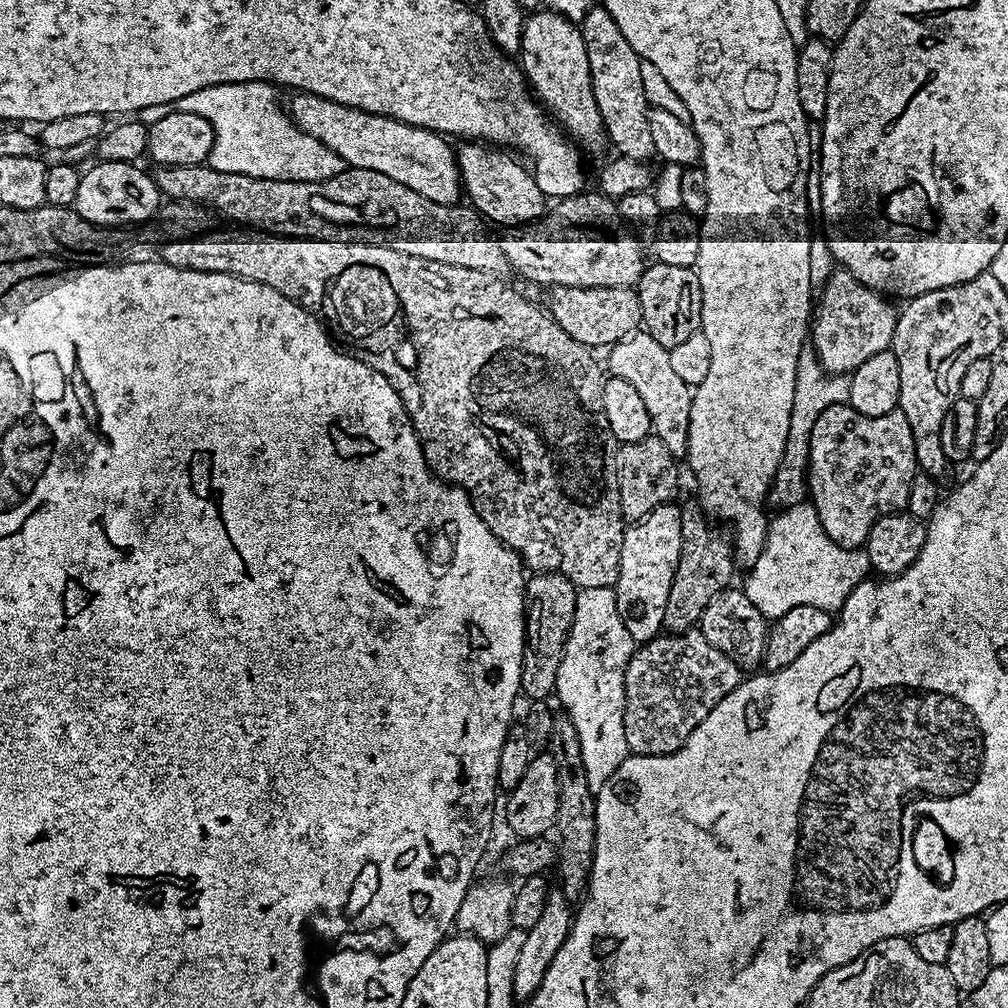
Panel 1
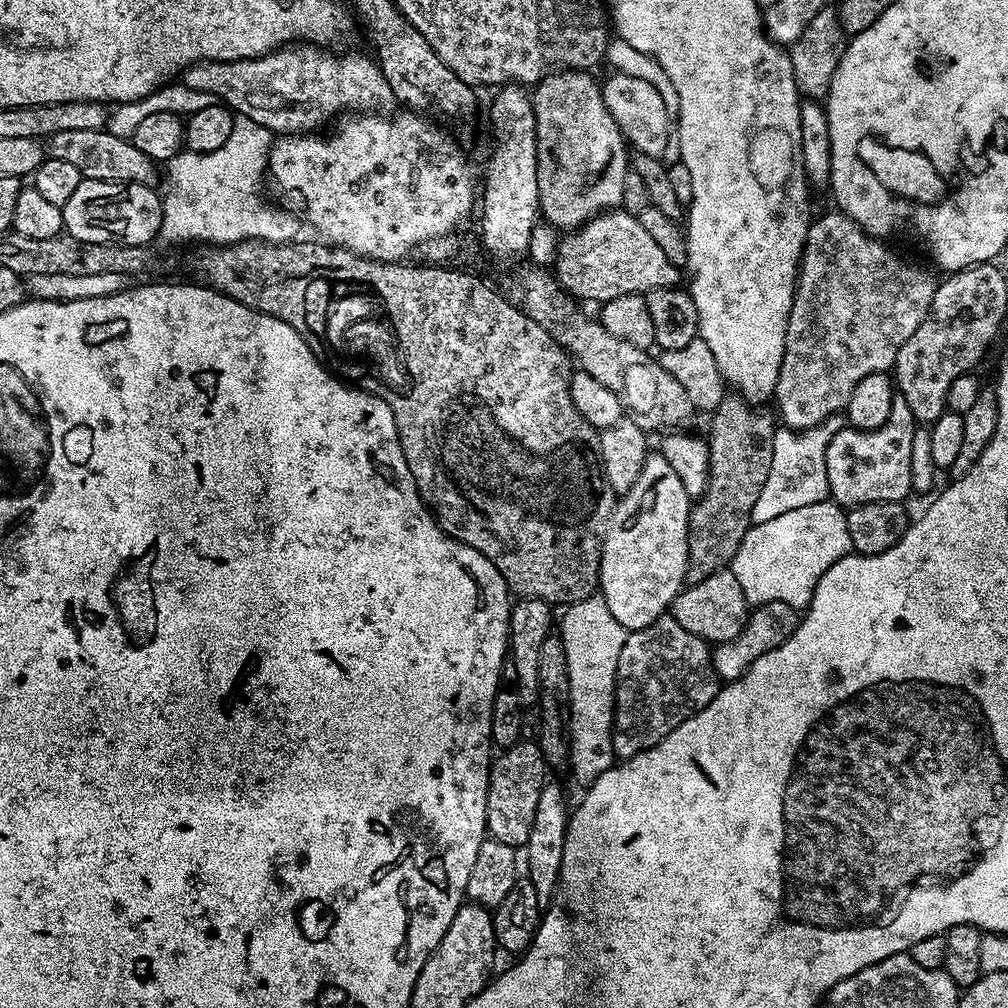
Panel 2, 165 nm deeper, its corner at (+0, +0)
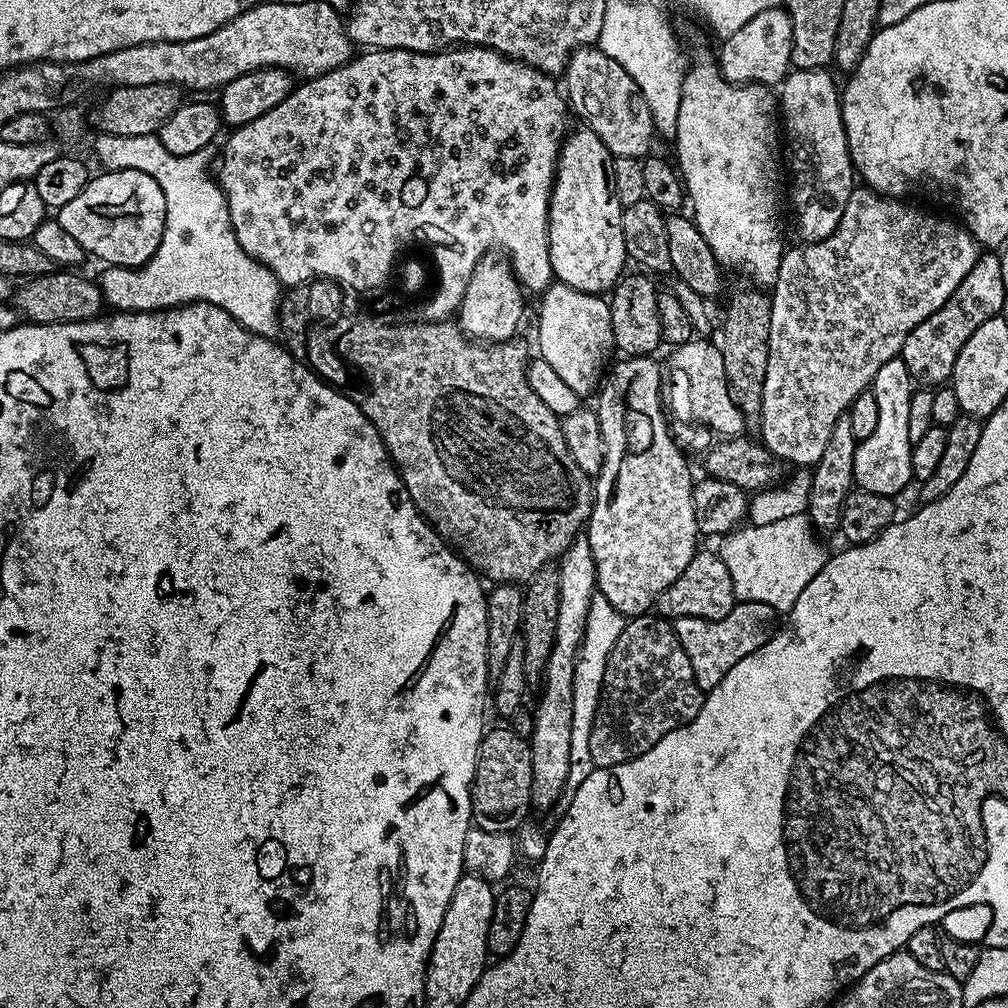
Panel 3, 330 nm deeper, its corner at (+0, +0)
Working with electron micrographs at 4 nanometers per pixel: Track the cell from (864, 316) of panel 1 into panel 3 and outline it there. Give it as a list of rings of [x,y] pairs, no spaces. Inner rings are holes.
[[[856,186],[853,187],[850,194],[850,202],[846,202],[846,210],[842,210],[842,222],[838,222],[834,234],[821,240],[801,243],[799,245],[801,248],[789,247],[785,251],[782,262],[778,266],[778,278],[770,288],[772,313],[770,314],[770,334],[768,335],[768,361],[766,362],[766,382],[762,386],[762,410],[758,425],[761,436],[759,439],[764,447],[771,450],[779,460],[783,460],[789,465],[815,466],[822,458],[822,450],[826,450],[826,442],[830,442],[830,430],[834,430],[834,422],[838,422],[838,418],[847,413],[854,398],[858,398],[858,394],[869,391],[872,379],[876,377],[878,370],[882,370],[882,366],[886,366],[886,362],[899,357],[910,330],[914,330],[914,326],[918,326],[918,322],[930,318],[930,314],[934,314],[934,310],[941,308],[946,302],[946,298],[950,298],[950,294],[954,294],[954,290],[958,290],[958,282],[962,282],[962,278],[966,278],[966,274],[970,274],[974,262],[982,254],[982,248],[963,223],[953,220],[947,220],[944,216],[935,216],[932,212],[923,212],[922,209],[915,208],[912,202],[882,196],[867,186]]]

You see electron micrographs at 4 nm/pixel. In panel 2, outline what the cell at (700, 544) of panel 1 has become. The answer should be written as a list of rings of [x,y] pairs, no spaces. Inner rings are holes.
[[[725,394],[716,411],[711,413],[712,429],[709,430],[708,436],[706,435],[706,490],[691,505],[688,514],[688,584],[697,584],[702,582],[702,578],[710,578],[710,574],[727,569],[734,554],[738,554],[738,546],[742,546],[742,538],[746,538],[748,529],[753,525],[754,502],[758,502],[758,494],[762,494],[762,486],[766,486],[766,478],[770,478],[770,462],[774,462],[774,434],[778,427],[773,413],[764,411],[768,410],[748,403],[739,394]]]

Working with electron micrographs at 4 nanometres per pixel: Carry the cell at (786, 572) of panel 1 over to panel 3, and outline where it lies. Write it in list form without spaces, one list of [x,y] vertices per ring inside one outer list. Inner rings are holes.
[[[807,515],[781,518],[779,522],[770,522],[770,526],[749,523],[727,533],[719,541],[721,544],[720,548],[718,547],[718,555],[722,562],[726,562],[726,570],[730,570],[730,582],[734,582],[737,601],[766,602],[766,606],[770,606],[777,614],[791,612],[794,602],[798,602],[798,594],[802,594],[802,590],[810,586],[814,574],[818,574],[828,561],[829,549],[824,549],[819,539],[821,540],[821,537]]]

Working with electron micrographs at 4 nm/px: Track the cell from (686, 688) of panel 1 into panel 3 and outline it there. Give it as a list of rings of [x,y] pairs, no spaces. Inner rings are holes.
[[[659,614],[631,617],[625,623],[618,642],[614,642],[614,650],[610,650],[610,658],[606,662],[598,710],[590,730],[590,758],[593,765],[609,768],[646,754],[646,750],[670,734],[670,730],[689,724],[703,704],[704,696],[694,678],[694,666],[690,666],[690,658],[686,658],[686,650],[682,650],[682,642],[678,642],[675,627]]]

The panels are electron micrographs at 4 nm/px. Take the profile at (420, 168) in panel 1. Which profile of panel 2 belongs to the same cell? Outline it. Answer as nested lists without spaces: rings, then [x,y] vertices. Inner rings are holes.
[[[293,42],[252,60],[206,60],[203,64],[191,64],[185,68],[182,82],[190,86],[190,90],[210,93],[217,101],[227,104],[233,113],[258,122],[273,134],[312,134],[323,129],[320,127],[327,120],[335,121],[336,112],[380,114],[397,103],[390,82],[386,82],[379,63],[371,55],[348,52],[345,56],[335,56],[328,51],[332,50],[307,42]]]

